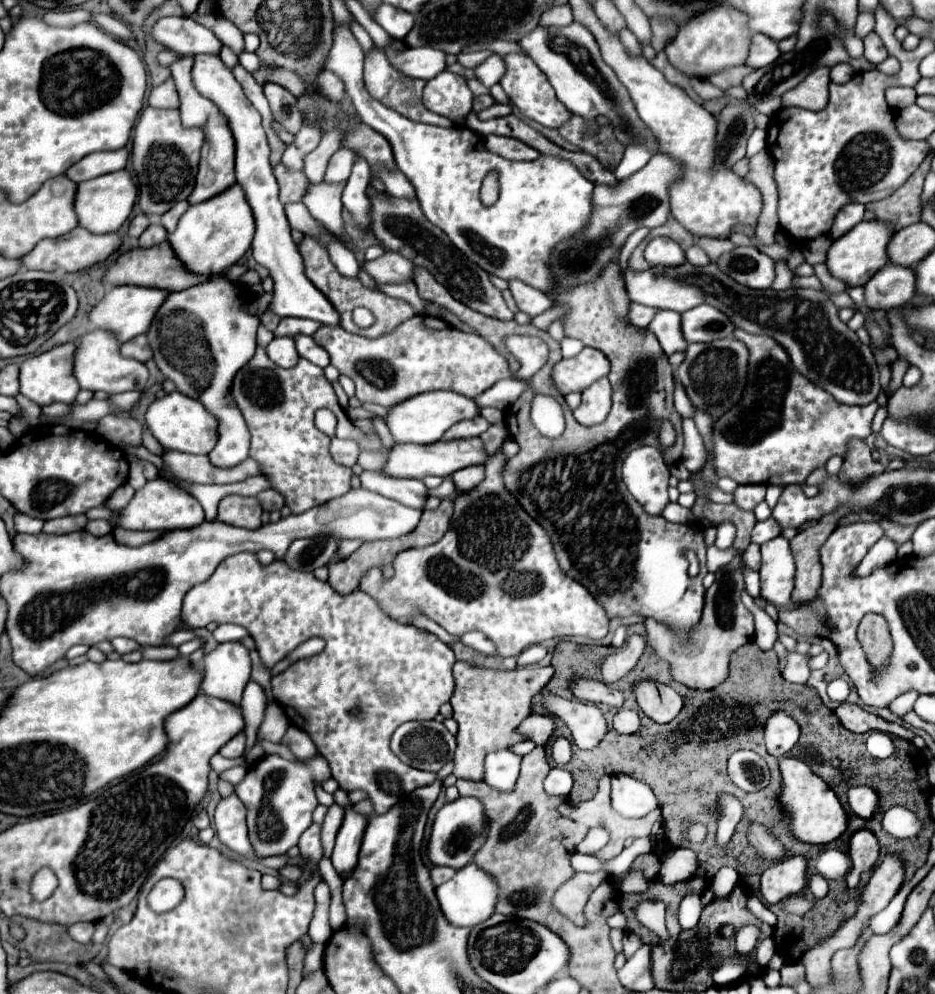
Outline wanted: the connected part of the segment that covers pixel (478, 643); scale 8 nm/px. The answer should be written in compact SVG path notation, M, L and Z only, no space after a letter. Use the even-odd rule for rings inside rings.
M472 631L464 634L461 641L468 647L486 655L496 655L494 643L485 637L480 631Z

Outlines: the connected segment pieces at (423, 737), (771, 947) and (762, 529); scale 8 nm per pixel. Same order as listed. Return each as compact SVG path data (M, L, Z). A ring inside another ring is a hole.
M409 721L391 737L391 751L421 771L439 771L455 753L455 737L439 721Z
M767 937L757 944L756 960L761 966L766 966L775 953L776 948L774 939L773 937Z
M769 517L765 521L757 521L757 525L753 529L753 535L751 535L751 541L761 545L761 543L777 537L779 533L781 533L781 525L773 517Z

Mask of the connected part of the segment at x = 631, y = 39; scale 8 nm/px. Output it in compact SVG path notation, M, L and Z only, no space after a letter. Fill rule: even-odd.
M621 29L619 39L625 43L625 47L627 47L629 51L633 51L633 55L641 55L641 45L639 45L637 37L635 37L629 29Z

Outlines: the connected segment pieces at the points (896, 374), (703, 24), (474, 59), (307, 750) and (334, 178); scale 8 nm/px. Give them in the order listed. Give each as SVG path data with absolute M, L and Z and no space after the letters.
M897 358L893 361L893 364L890 366L891 381L889 385L889 393L887 393L887 395L893 394L898 387L902 386L903 377L909 366L909 363L901 358Z
M721 5L709 11L703 11L701 15L693 15L689 23L679 27L677 37L665 47L665 53L669 63L673 63L673 67L677 67L677 71L681 71L683 75L711 77L725 69L745 65L751 37L753 37L753 31L747 25L747 15L741 11L735 11L735 7Z
M477 51L477 53L459 53L457 55L457 61L463 65L463 67L469 67L469 69L475 69L477 65L481 65L489 55L493 55L493 51Z
M291 725L291 727L287 729L287 735L285 735L283 743L285 743L299 759L313 759L313 757L319 755L319 751L317 751L315 743L311 741L311 737L309 737L305 731L301 731L299 727L295 727L295 725Z
M339 149L329 161L329 167L327 167L327 173L325 173L325 181L327 183L345 183L349 179L353 161L355 161L355 151Z

